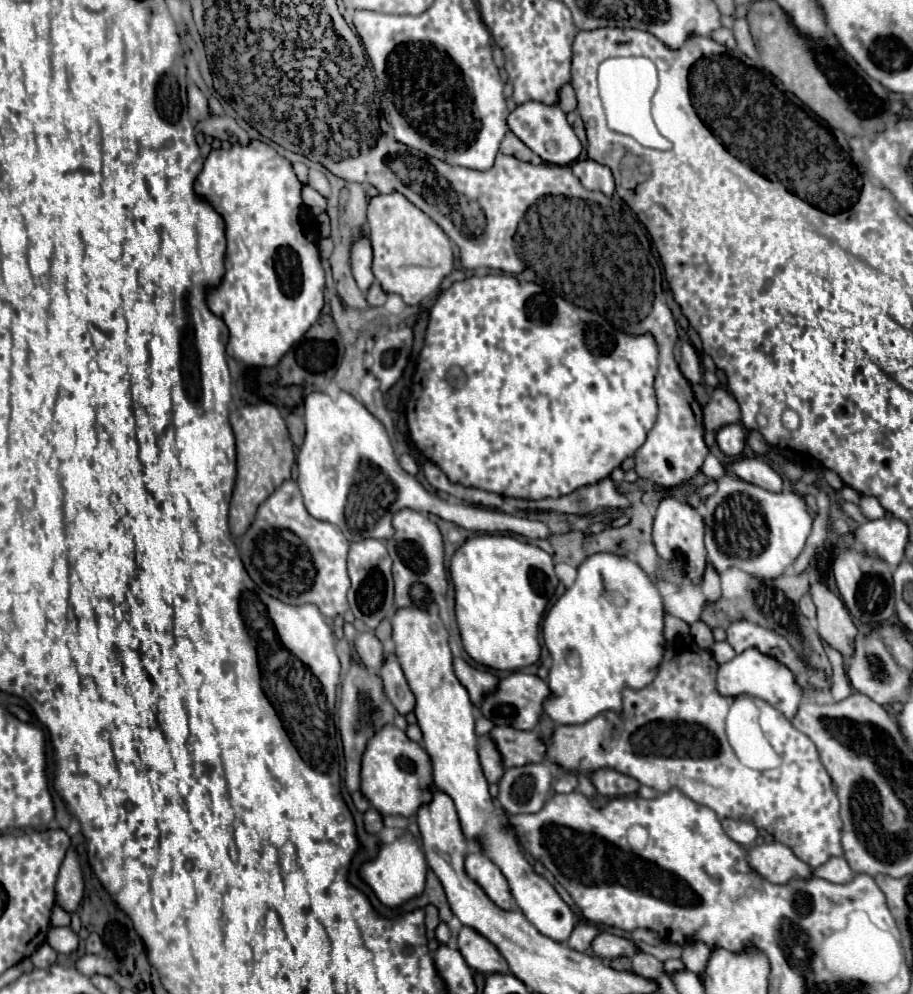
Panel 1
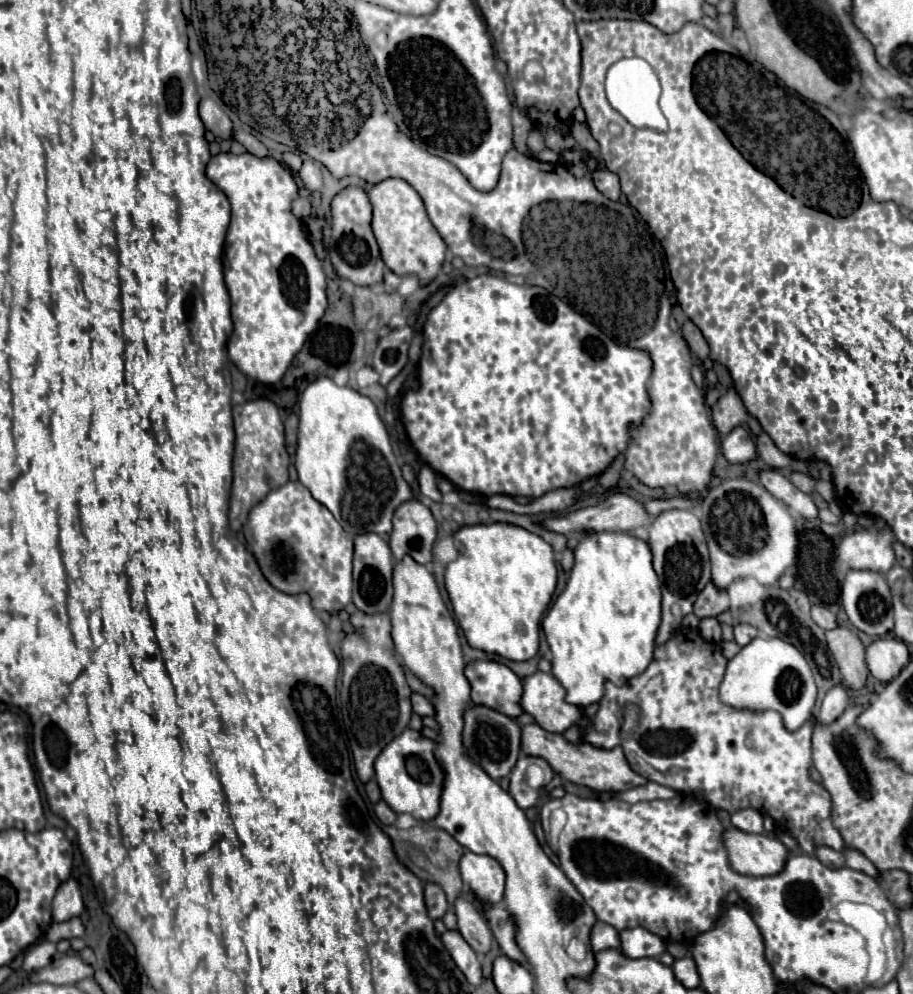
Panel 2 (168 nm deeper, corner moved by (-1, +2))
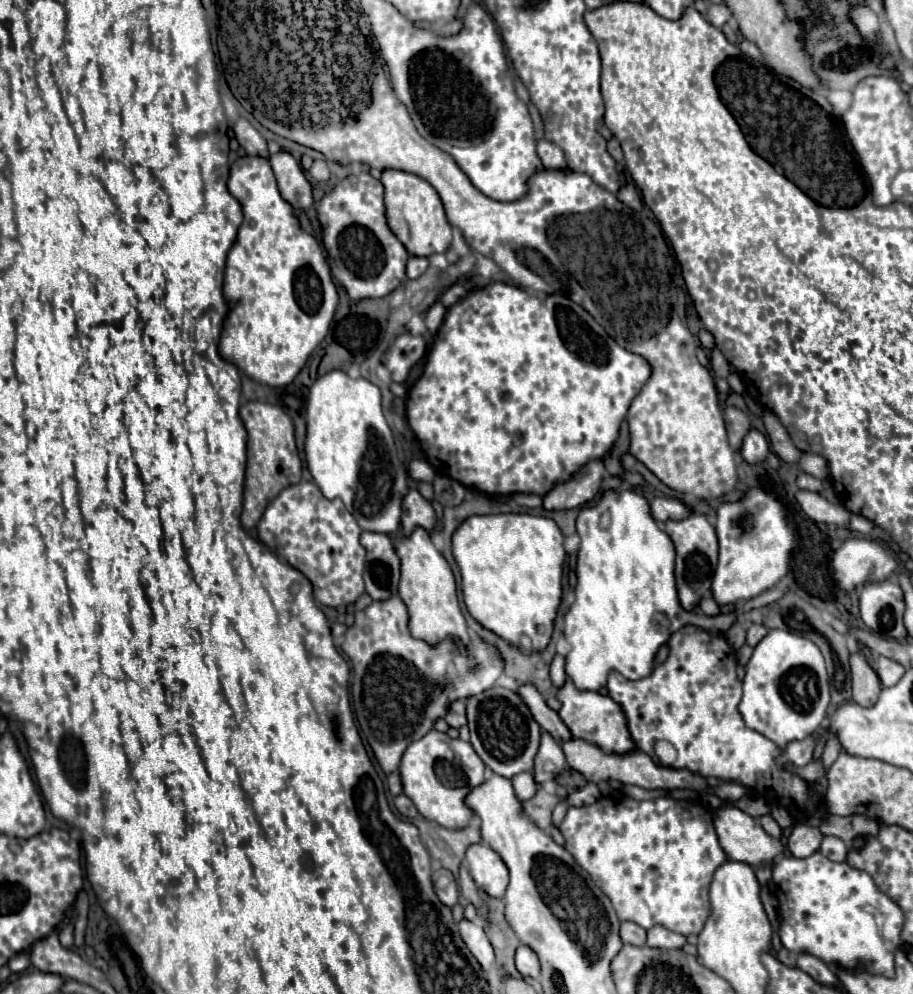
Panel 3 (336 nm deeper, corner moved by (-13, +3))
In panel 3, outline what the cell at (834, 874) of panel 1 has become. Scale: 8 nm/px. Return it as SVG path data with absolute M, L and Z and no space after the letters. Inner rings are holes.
M823 837L823 843L821 843L821 849L819 849L827 859L835 861L835 863L843 863L849 855L849 847L847 843L843 843L841 839L837 837Z

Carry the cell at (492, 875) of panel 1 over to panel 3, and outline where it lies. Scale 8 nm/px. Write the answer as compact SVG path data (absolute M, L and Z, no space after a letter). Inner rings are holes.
M471 845L465 859L469 865L469 873L479 889L483 889L489 897L505 895L505 889L509 885L509 869L489 845Z

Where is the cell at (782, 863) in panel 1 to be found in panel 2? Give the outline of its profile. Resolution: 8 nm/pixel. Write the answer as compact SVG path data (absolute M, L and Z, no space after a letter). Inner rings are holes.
M735 826L723 830L723 844L731 868L743 876L773 876L783 870L789 850L765 834L747 834Z

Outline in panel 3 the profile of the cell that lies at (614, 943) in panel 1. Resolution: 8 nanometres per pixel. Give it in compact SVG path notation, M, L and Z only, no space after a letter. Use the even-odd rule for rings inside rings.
M655 925L647 931L647 945L655 949L681 949L685 945L685 935L679 935L669 929L663 929L661 925Z

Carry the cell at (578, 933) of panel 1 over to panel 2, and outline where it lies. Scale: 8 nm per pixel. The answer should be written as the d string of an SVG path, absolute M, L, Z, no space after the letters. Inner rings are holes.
M597 922L591 932L591 946L595 952L607 948L619 948L619 932L605 922Z

